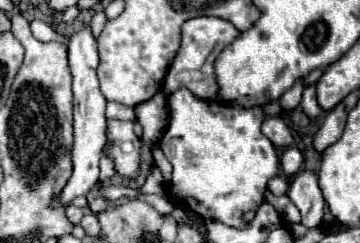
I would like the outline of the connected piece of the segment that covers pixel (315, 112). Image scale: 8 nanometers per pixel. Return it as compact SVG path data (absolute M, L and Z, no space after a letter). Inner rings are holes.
M306 86L304 88L304 94L302 94L302 110L310 116L310 120L316 120L320 114L322 114L322 110L320 110L320 106L318 106L318 102L316 102L316 86Z

